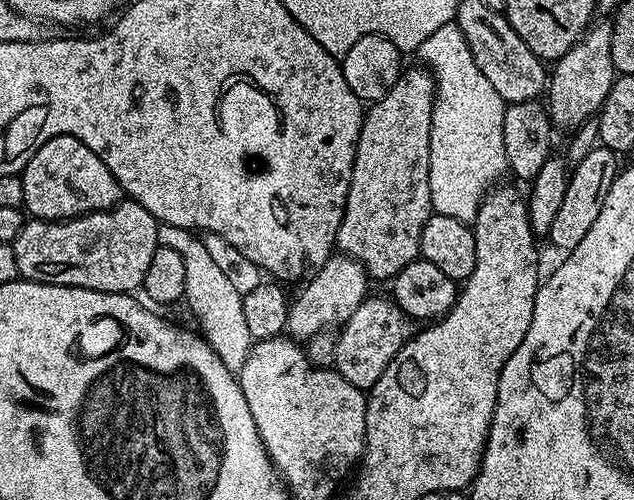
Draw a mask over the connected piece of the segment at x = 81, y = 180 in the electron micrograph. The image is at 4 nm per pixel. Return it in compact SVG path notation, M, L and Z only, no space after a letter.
M57 136L41 144L27 161L21 177L25 188L23 206L31 218L78 218L80 214L110 210L124 197L119 181L105 168L101 156L73 136Z

